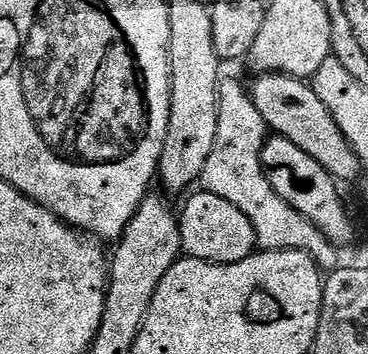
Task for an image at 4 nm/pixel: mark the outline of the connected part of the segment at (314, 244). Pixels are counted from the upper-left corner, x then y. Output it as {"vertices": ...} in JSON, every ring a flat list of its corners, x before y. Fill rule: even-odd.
{"vertices":[[224,75,219,82,219,113,217,114,217,138,213,142,213,154,205,162,201,177,204,192,217,194,225,202,233,202,249,222,253,222,256,245,264,252,284,252,297,250,312,256,324,273,330,274,340,267,340,249,321,235,307,219,289,202,285,202,269,186,265,170,261,166,261,150,269,139,269,129,261,110,251,101,250,91,239,80]]}

